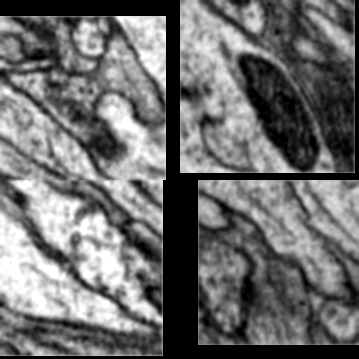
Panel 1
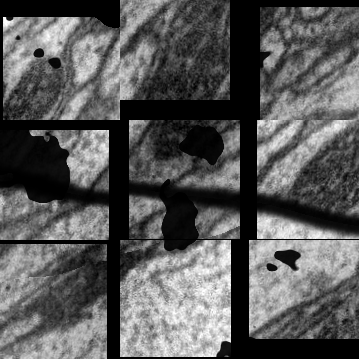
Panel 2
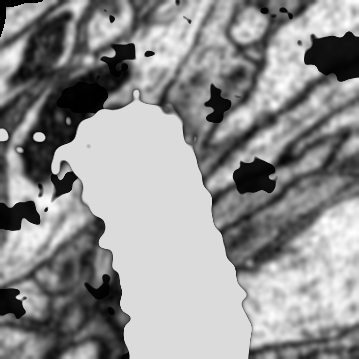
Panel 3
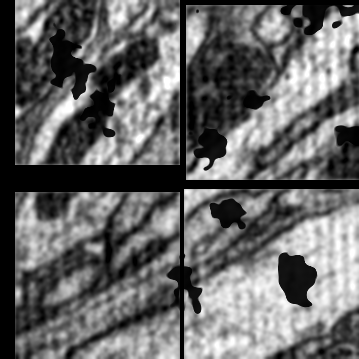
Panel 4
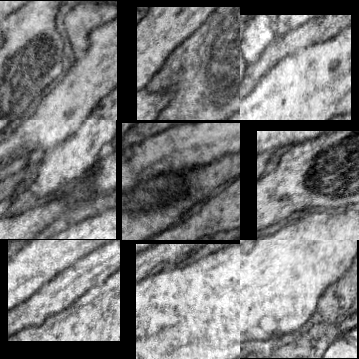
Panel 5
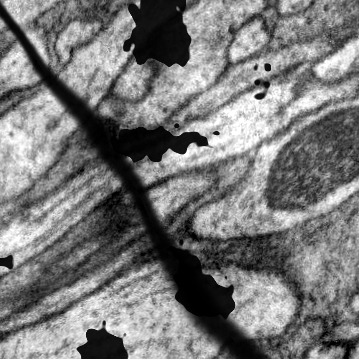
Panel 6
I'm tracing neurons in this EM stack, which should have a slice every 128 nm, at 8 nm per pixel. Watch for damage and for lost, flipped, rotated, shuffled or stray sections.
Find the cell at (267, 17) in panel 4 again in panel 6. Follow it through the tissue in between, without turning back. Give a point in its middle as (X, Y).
(251, 39)

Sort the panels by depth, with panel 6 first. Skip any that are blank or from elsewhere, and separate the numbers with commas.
6, 5, 2, 4, 3, 1

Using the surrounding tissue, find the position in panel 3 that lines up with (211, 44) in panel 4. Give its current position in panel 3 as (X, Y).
(192, 50)

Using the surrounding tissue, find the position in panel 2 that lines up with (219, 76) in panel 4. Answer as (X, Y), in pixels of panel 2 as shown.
(184, 72)

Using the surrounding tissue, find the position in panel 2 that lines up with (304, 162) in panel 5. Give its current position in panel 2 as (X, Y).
(285, 173)

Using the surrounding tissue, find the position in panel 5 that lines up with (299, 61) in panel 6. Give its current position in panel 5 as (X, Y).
(302, 58)

